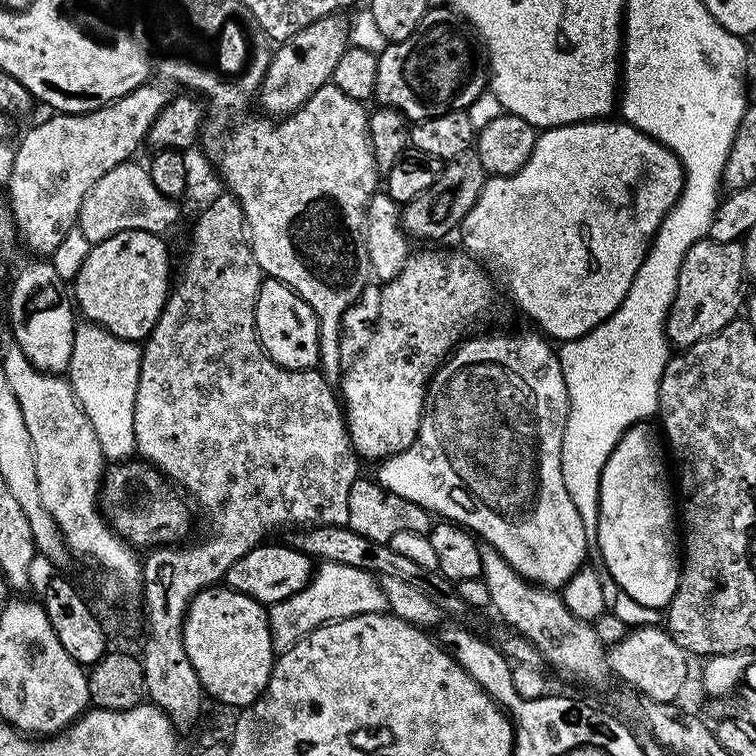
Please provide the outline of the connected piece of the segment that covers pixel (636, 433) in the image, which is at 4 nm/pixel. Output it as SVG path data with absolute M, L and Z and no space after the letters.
M641 422L627 428L610 458L606 458L600 479L600 517L594 540L600 543L600 556L613 582L634 603L664 610L678 590L682 560L678 555L674 488L668 485L670 468L664 465L666 452L661 437L652 433L650 425Z

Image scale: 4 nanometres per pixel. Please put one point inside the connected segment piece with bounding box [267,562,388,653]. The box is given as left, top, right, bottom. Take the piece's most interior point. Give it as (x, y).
(336, 592)

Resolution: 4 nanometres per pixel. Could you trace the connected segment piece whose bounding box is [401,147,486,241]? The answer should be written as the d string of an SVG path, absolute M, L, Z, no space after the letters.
M475 147L468 148L456 159L445 163L440 169L434 186L424 192L401 209L401 224L413 241L440 240L457 231L461 222L470 214L474 202L478 202L478 194L482 194L482 186L486 174L482 170L482 161L478 159Z

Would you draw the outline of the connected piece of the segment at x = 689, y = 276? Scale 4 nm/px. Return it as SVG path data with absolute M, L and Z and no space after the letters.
M707 238L694 242L694 246L690 246L690 250L686 250L686 258L682 258L682 266L678 270L678 282L676 283L676 293L672 299L672 305L668 311L668 319L664 321L664 335L668 337L669 345L675 346L677 349L683 350L694 346L694 342L702 342L702 338L710 338L714 334L718 334L718 330L722 330L722 326L726 326L731 320L737 319L742 312L742 296L740 300L740 291L744 288L744 280L746 281L746 273L744 270L744 246L739 240L734 242L714 242Z

